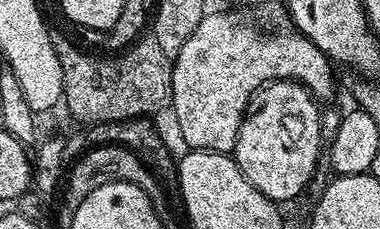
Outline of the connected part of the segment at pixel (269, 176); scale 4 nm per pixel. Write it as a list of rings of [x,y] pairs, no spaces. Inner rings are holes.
[[[274,80],[252,97],[238,130],[234,159],[254,190],[273,202],[292,200],[303,193],[317,175],[316,159],[322,156],[321,111],[321,105],[308,95],[304,85],[294,80]]]

